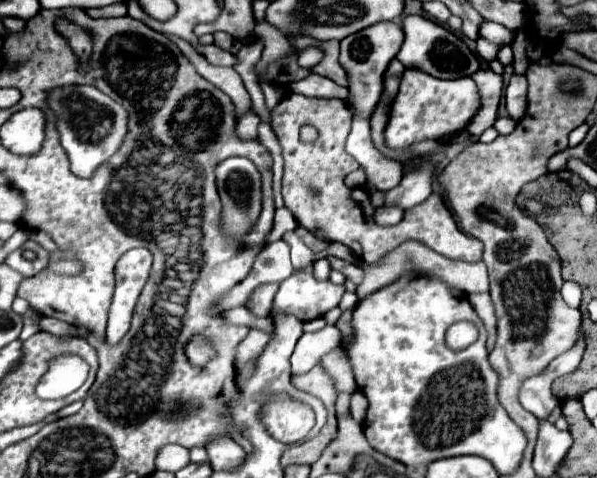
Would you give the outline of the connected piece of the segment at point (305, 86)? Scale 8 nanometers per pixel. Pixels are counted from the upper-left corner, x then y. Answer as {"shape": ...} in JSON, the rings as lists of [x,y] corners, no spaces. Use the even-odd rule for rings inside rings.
{"shape":[[[311,74],[309,78],[303,78],[299,82],[293,82],[289,86],[291,92],[295,94],[303,94],[303,96],[317,96],[317,98],[339,98],[343,102],[349,104],[349,90],[347,88],[341,88],[339,84],[323,78],[323,76],[317,76],[317,74]]]}

